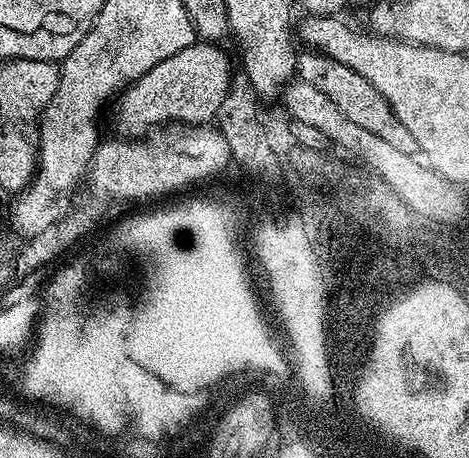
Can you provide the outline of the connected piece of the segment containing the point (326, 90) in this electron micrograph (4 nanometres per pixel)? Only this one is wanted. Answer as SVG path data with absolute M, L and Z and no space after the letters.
M305 49L297 57L296 78L300 82L315 85L315 89L319 89L319 93L329 97L331 101L335 101L335 105L343 109L344 115L349 120L355 121L355 125L369 130L370 133L375 133L375 137L383 137L383 141L390 143L394 149L399 149L399 153L412 155L418 150L415 138L411 137L410 130L392 112L391 105L380 95L379 90L367 81L366 77L360 76L354 69L340 64L339 61L329 59L325 55Z

